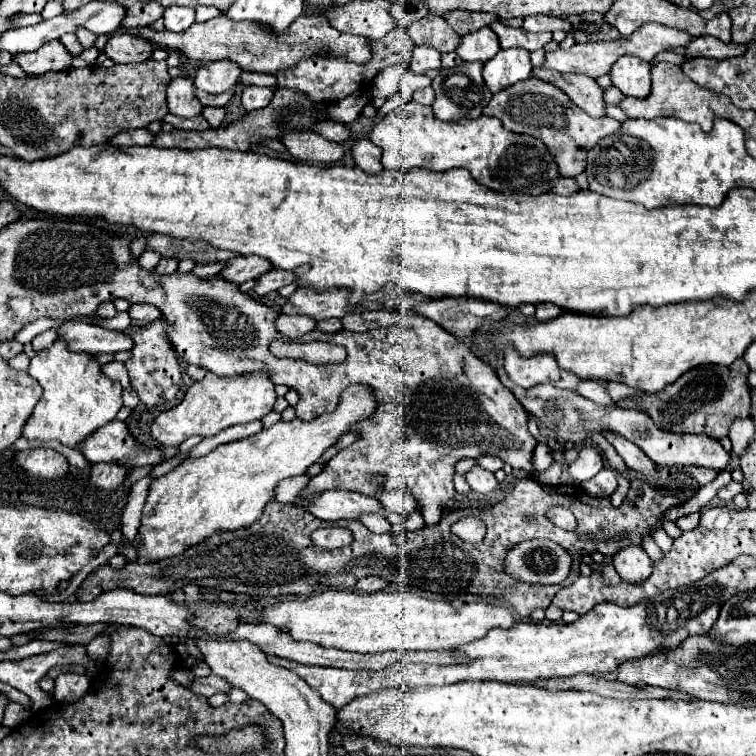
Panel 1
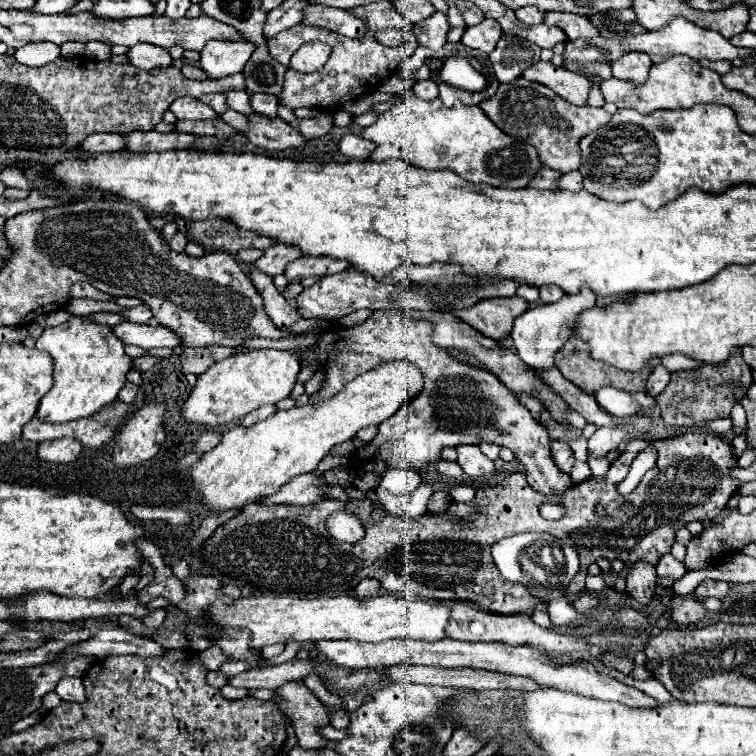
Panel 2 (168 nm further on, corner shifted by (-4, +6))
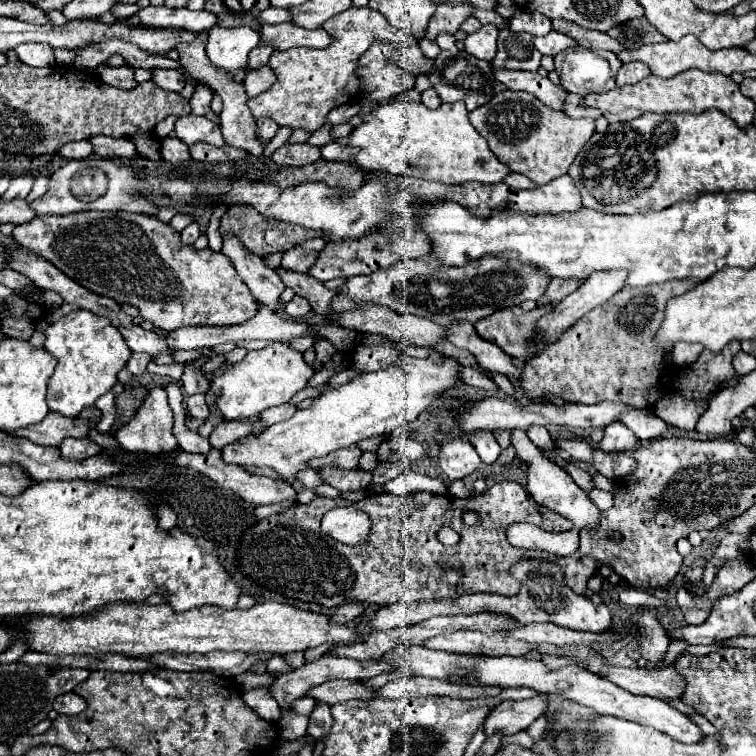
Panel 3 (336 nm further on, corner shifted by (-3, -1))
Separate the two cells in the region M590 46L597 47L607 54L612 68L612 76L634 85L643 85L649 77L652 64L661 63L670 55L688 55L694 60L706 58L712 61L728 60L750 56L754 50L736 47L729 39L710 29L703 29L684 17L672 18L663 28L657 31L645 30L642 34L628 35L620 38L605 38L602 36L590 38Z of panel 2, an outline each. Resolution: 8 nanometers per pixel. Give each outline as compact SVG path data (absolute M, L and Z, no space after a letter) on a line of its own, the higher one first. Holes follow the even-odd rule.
M684 17L672 18L667 24L663 25L663 28L657 29L657 31L645 30L642 34L628 35L627 37L620 38L593 37L590 38L588 43L590 46L603 50L603 53L607 54L609 58L608 63L610 64L613 64L624 53L629 53L630 51L647 53L651 58L652 64L661 63L661 61L668 59L670 55L675 54L688 55L688 57L694 60L706 58L712 61L725 59L732 61L733 59L750 56L754 52L752 49L736 47L732 45L729 39L725 39L720 35L720 33L710 29L703 29Z
M630 51L611 64L612 76L634 85L643 85L649 77L652 61L647 53Z

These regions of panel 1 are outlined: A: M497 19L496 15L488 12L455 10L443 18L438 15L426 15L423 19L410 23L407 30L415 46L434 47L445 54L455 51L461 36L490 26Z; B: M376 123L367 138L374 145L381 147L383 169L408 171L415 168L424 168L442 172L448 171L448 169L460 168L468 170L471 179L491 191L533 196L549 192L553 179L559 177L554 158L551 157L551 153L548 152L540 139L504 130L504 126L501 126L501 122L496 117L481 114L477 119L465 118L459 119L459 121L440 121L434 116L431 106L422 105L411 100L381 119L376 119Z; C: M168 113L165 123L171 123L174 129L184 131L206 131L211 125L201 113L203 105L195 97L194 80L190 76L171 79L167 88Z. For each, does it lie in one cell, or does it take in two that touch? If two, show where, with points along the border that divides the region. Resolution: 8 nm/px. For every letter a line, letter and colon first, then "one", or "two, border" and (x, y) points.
A: two, border (442, 18), (451, 27), (460, 36)
B: one
C: two, border (168, 112), (183, 118), (200, 114)

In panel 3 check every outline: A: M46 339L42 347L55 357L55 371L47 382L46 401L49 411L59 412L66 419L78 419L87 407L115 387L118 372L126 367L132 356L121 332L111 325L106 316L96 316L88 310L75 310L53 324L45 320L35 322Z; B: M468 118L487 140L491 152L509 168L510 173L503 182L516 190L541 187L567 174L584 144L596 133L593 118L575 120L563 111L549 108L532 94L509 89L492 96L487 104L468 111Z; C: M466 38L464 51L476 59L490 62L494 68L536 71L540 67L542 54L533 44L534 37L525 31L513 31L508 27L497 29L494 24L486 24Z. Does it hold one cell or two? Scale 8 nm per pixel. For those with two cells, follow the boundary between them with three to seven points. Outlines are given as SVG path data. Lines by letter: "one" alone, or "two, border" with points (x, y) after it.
A: one
B: two, border (510, 173), (513, 171), (522, 173), (536, 186)
C: two, border (499, 29), (497, 32), (496, 51), (491, 62)

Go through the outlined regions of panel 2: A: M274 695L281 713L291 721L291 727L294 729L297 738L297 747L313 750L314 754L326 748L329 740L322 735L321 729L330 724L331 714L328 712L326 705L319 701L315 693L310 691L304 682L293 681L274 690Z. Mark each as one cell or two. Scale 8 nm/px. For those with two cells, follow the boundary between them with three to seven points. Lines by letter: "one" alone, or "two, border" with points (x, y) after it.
A: one

